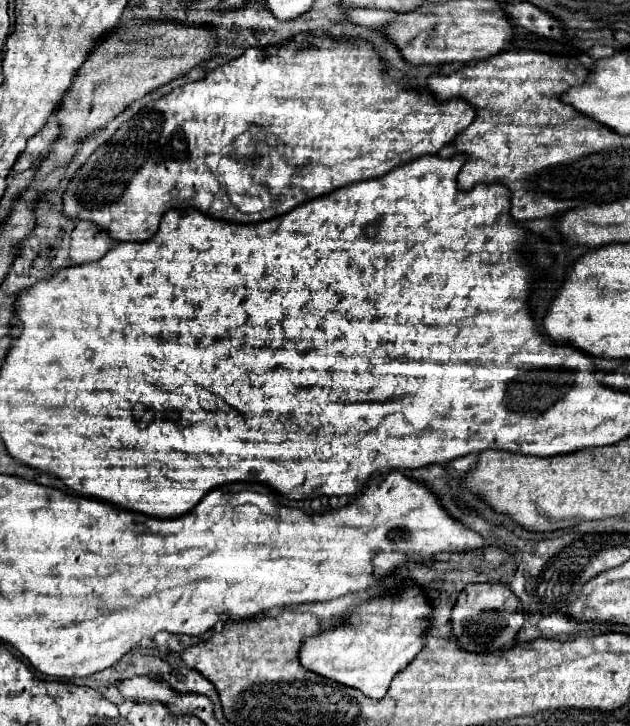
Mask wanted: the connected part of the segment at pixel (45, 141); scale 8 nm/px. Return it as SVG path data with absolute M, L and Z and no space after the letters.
M55 113L51 115L51 119L43 125L43 129L39 133L35 133L29 141L25 151L19 155L19 159L13 165L13 173L25 171L29 169L33 163L37 163L51 147L51 143L59 137L59 119L55 119Z

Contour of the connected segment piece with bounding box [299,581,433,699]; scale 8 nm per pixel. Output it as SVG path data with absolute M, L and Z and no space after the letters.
M407 581L399 593L363 603L341 625L307 637L299 649L299 663L311 673L337 681L339 685L355 687L371 699L383 699L391 679L423 649L423 635L431 619L433 611L427 595L417 583Z

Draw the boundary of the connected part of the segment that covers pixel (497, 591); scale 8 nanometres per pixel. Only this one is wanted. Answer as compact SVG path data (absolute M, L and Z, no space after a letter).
M473 583L459 595L457 605L451 611L453 619L453 635L461 647L473 653L499 653L505 645L513 641L517 631L521 629L521 617L513 617L517 613L519 601L509 591L505 583Z

